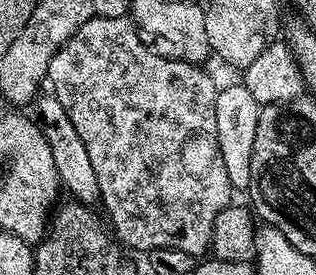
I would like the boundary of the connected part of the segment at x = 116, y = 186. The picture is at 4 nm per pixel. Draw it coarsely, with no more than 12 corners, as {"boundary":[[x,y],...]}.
{"boundary":[[129,16],[46,81],[127,250],[209,250],[219,86]]}

